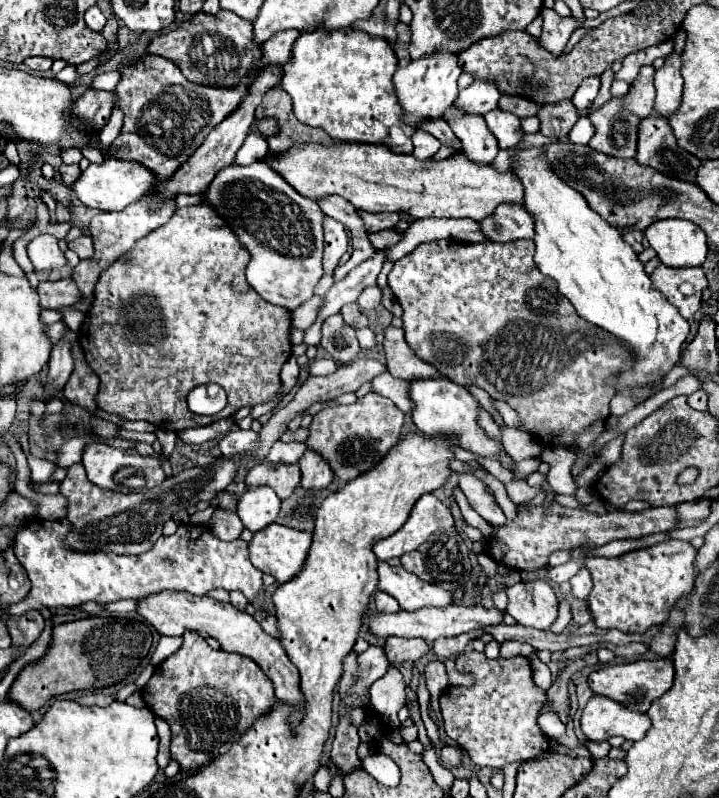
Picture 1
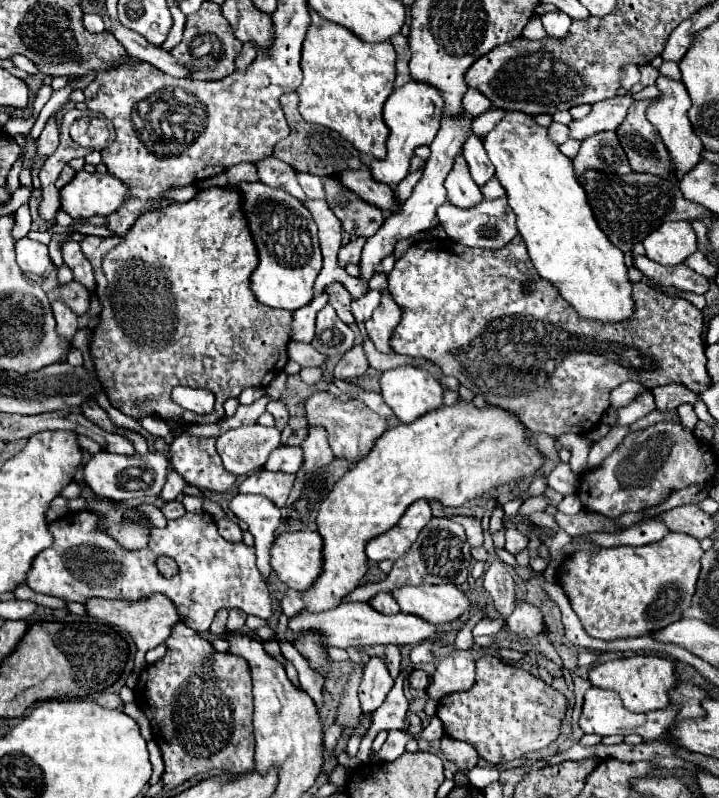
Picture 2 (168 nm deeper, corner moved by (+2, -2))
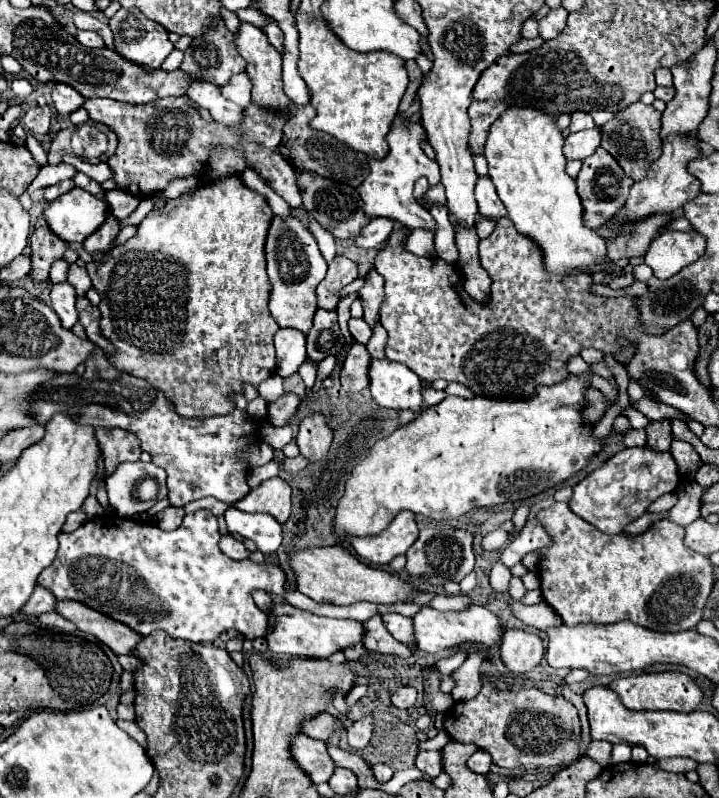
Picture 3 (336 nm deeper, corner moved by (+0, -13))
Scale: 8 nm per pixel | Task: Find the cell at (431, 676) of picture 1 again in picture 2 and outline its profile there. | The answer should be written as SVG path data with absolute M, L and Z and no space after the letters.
M413 670L411 674L409 674L409 684L413 686L413 688L427 688L429 686L429 674L425 672L425 670Z

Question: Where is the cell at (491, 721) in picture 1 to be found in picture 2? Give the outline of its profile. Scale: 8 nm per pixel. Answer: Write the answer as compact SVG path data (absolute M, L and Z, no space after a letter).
M485 654L477 660L477 680L473 688L441 698L437 716L447 736L469 742L479 758L497 766L549 746L559 736L565 708L565 696L529 670L505 662L501 656Z

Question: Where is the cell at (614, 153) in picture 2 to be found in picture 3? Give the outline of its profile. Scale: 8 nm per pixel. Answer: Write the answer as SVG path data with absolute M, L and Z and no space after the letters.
M601 147L593 155L589 155L589 159L583 159L583 167L577 179L579 181L575 183L577 183L577 193L581 197L583 211L585 211L585 227L589 229L607 223L625 205L629 189L633 187L633 179L629 179L619 167L619 163Z

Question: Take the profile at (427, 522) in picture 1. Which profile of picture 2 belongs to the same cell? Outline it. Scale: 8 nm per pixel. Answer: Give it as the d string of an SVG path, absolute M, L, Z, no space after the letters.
M427 500L413 502L397 526L393 526L389 532L377 536L371 540L365 548L365 554L373 562L381 560L399 560L399 556L407 554L407 548L417 540L423 526L433 518L431 506Z

